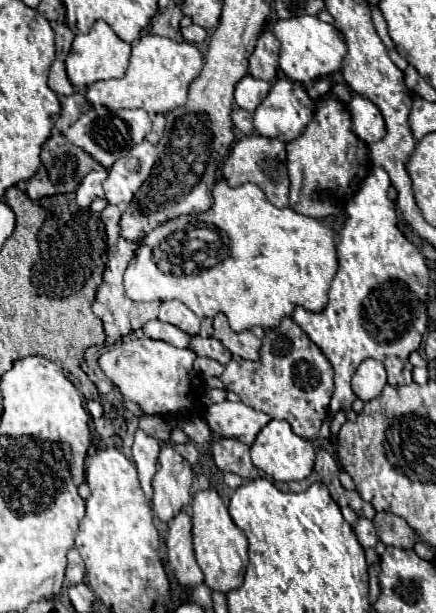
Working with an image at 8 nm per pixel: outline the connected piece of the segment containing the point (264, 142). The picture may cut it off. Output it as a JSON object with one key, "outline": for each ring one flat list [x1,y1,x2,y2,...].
{"outline":[[249,135,239,139,223,169,223,179,229,183,229,187,239,187,241,183,255,183,261,187,261,191,267,195,267,199,275,207,287,207,289,203,289,177,287,177,287,167,285,167,285,143,279,139,269,139,261,135]]}

